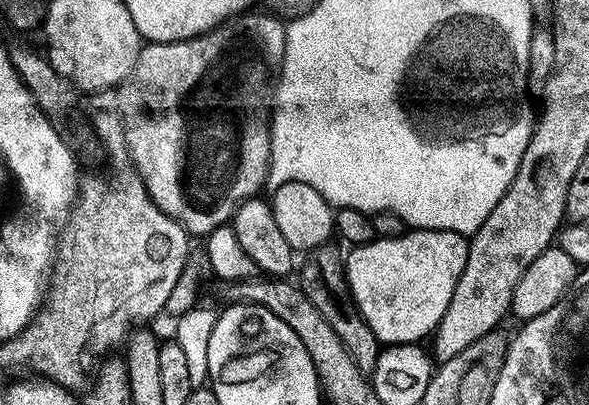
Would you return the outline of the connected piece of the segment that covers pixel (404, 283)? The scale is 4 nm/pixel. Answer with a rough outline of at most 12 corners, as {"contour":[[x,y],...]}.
{"contour":[[411,229],[345,255],[380,344],[439,326],[468,240]]}

